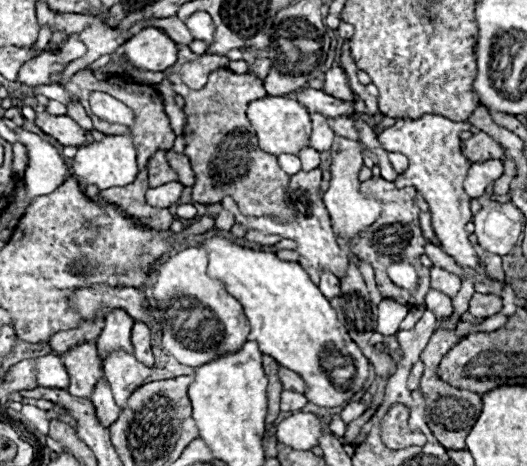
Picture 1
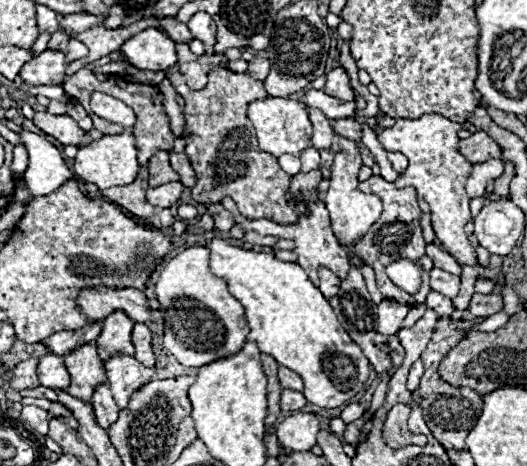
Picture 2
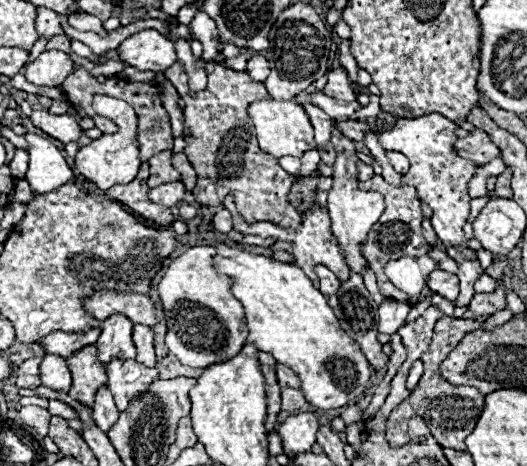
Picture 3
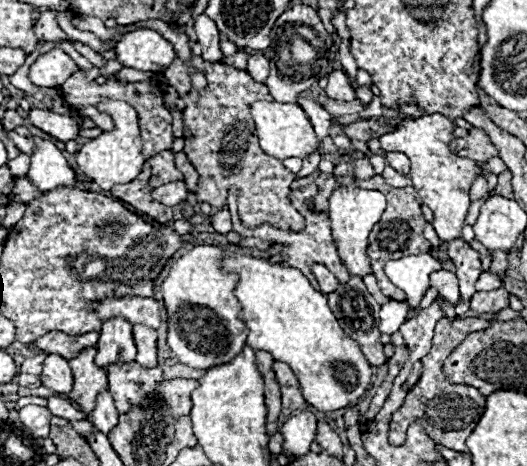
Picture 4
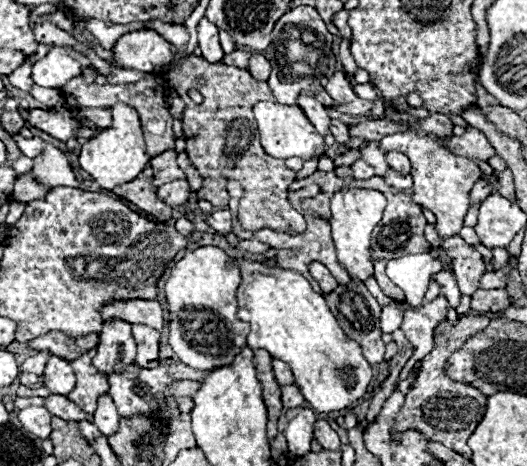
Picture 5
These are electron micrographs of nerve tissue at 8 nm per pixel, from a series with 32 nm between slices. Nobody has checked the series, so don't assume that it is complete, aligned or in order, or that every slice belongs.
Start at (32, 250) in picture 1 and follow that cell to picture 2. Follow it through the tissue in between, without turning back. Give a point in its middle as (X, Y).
(66, 242)

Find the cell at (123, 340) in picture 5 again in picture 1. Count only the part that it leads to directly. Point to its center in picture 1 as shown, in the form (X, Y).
(118, 322)

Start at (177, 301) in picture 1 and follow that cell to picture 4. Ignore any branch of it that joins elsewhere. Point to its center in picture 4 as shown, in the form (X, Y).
(204, 328)

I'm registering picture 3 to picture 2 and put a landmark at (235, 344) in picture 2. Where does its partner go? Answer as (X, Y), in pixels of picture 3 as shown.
(235, 344)

